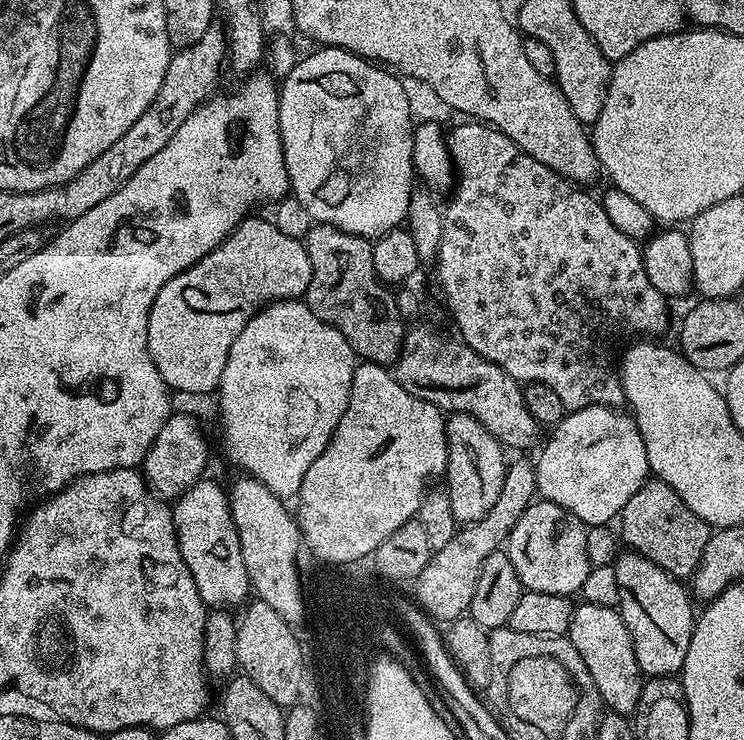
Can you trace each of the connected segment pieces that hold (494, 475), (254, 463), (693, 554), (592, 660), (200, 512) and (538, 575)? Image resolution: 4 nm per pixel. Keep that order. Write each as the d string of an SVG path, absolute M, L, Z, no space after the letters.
M465 412L451 413L445 419L446 446L448 447L448 496L446 503L453 511L457 525L473 524L478 518L486 518L486 514L498 502L498 494L502 494L504 473L506 471L506 449L486 430L486 426Z
M303 299L278 300L252 316L242 334L234 338L234 346L230 346L230 358L226 358L226 370L222 370L218 389L224 448L240 467L239 471L262 482L275 496L295 497L302 478L306 478L306 470L310 470L314 458L326 450L350 402L350 386L357 363L358 357L350 342L342 338L337 328L322 322Z
M655 478L645 480L638 494L626 502L618 517L619 524L619 539L623 543L625 540L631 551L650 558L650 562L662 566L662 570L677 578L691 577L696 571L710 535L709 524L698 518L698 514L694 514L694 510L690 510L690 506L686 506L686 502L666 486L666 482Z
M577 603L572 609L566 635L574 650L582 654L582 662L586 662L586 670L590 670L590 678L600 691L603 707L619 716L631 717L640 701L646 677L638 666L638 658L634 658L634 642L619 611L606 606Z
M202 478L197 484L190 486L171 505L172 521L176 527L180 553L194 578L194 586L198 586L202 602L212 610L232 610L235 609L235 604L243 605L249 599L250 581L246 574L246 566L242 562L242 546L238 542L238 530L234 526L232 507L228 505L225 485L215 484L208 479Z
M543 498L529 504L509 534L506 545L508 557L510 562L514 562L514 570L522 586L538 594L575 597L582 582L586 582L590 567L586 558L587 533L586 525L562 506Z

